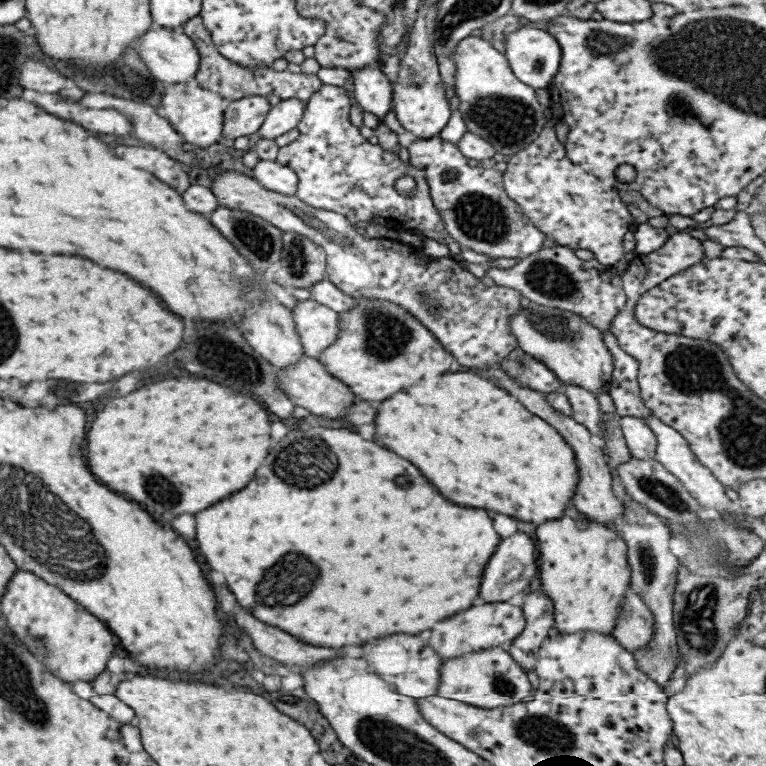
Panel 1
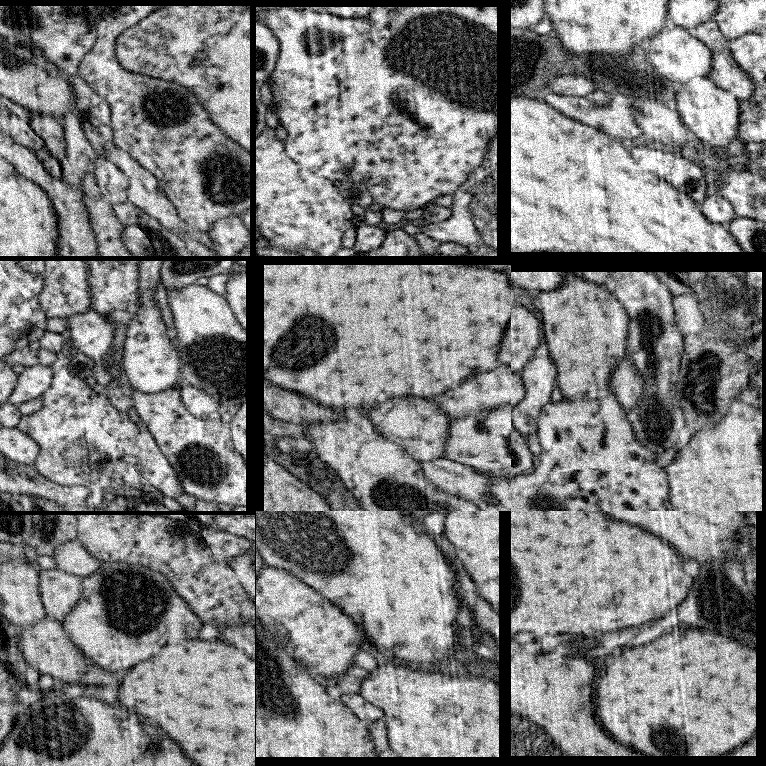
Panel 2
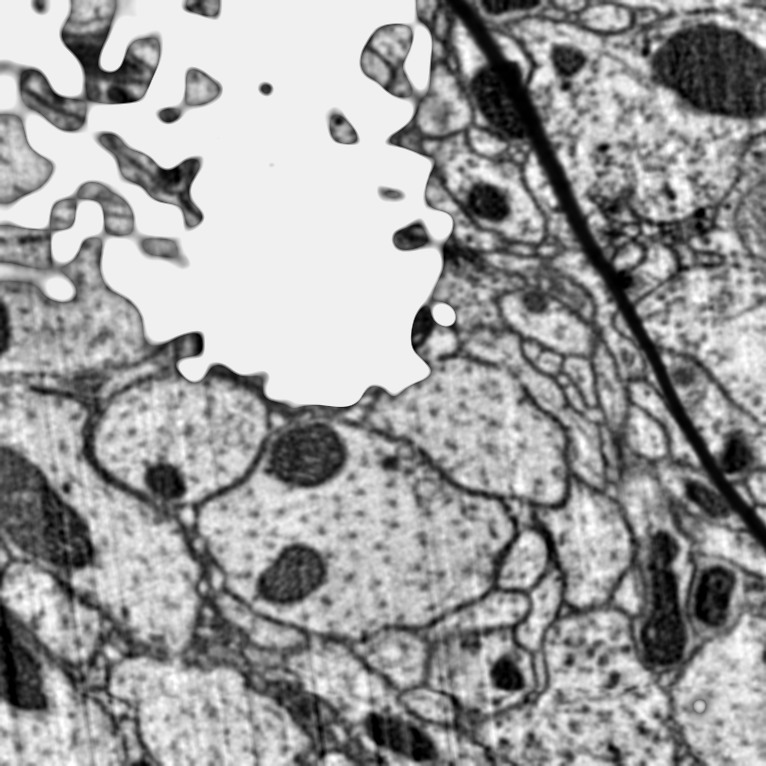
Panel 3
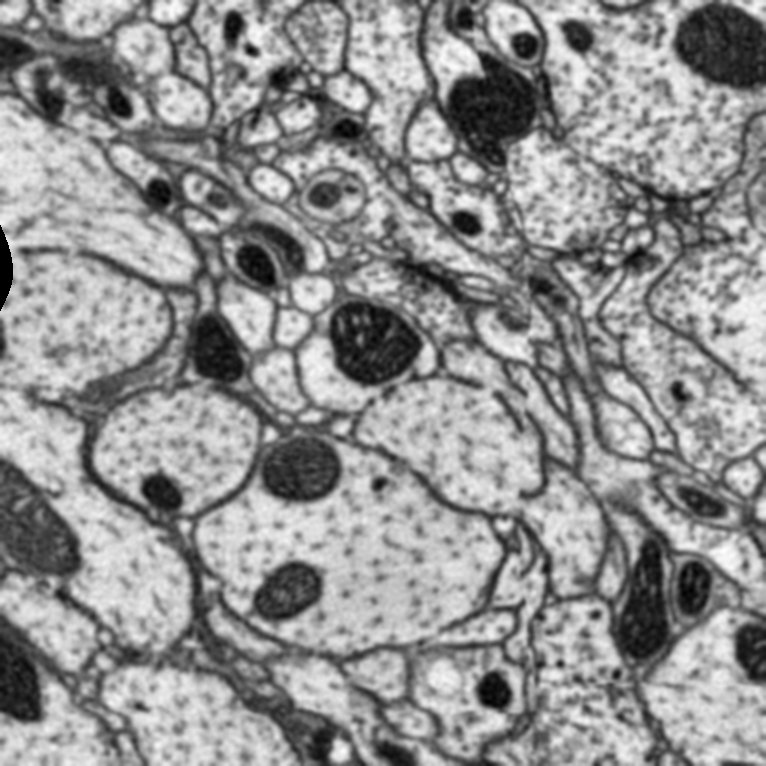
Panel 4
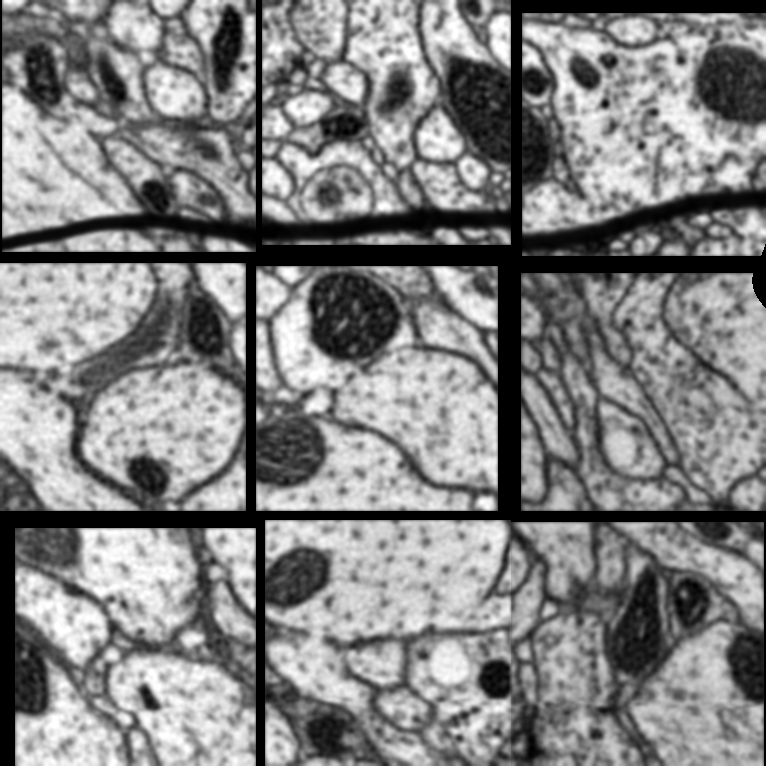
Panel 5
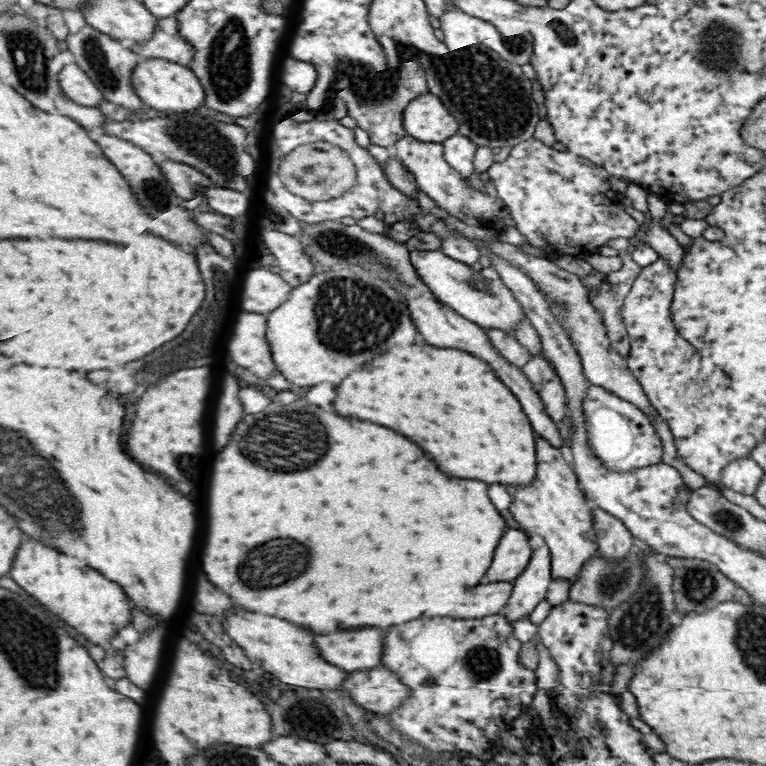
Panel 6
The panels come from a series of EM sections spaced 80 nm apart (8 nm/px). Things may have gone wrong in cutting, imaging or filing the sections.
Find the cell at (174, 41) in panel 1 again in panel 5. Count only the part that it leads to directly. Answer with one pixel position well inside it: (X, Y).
(136, 27)

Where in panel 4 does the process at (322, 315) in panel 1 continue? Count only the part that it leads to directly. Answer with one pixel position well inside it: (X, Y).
(290, 324)

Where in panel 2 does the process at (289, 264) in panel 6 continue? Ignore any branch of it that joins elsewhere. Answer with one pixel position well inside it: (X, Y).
(70, 558)

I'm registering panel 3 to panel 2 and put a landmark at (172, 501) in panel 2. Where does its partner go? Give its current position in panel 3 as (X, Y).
(461, 241)

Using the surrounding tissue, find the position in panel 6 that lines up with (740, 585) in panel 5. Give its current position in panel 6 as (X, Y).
(750, 572)

